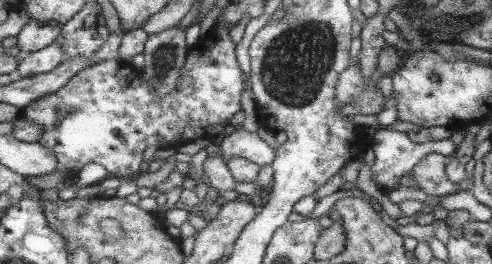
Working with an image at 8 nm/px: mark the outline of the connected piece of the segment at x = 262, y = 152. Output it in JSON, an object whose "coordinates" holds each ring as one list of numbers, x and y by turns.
{"coordinates":[[244,128,229,129,217,144,225,164,229,157,241,157,262,168,270,165,275,158,274,149,259,139,255,132,248,132]]}

